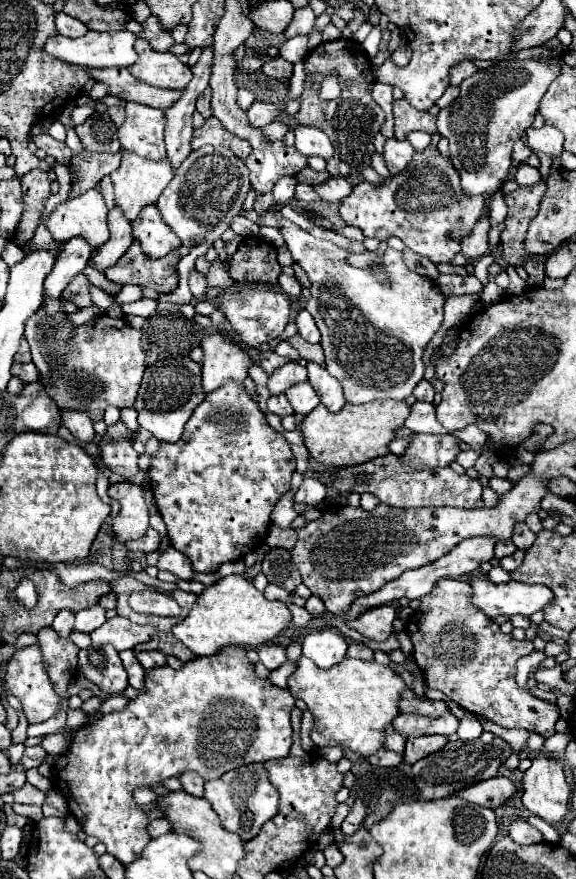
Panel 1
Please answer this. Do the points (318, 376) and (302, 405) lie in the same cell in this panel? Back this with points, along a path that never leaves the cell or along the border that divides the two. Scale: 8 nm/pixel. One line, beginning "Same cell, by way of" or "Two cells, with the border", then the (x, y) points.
Two cells, with the border (307, 380), (310, 382), (310, 385), (312, 385), (312, 387), (314, 388), (316, 395), (318, 395), (318, 397), (320, 398), (320, 404)

